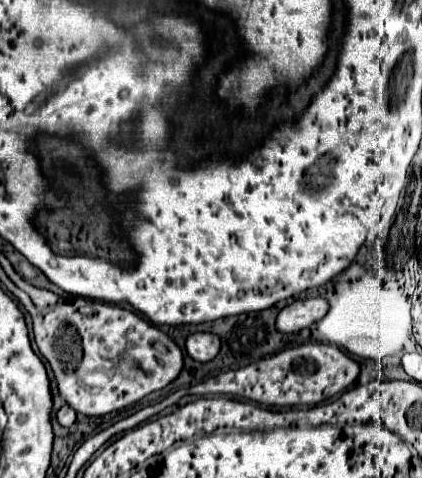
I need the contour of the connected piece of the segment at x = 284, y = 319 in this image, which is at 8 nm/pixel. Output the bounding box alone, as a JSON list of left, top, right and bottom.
[275,297,327,333]

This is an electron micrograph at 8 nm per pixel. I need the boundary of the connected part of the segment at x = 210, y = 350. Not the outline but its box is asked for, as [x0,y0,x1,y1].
[185,333,221,363]

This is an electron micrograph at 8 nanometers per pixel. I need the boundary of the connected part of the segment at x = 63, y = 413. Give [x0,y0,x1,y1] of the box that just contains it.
[57,405,77,427]

